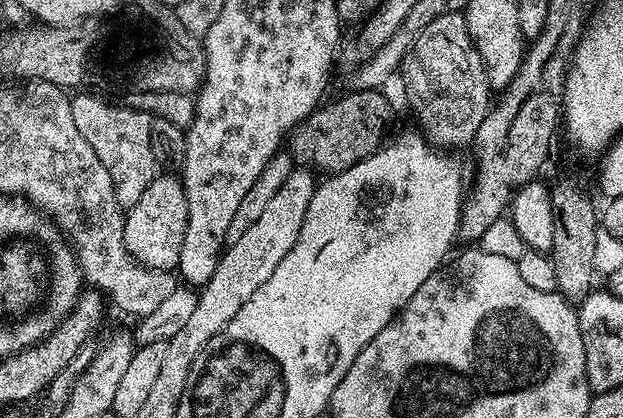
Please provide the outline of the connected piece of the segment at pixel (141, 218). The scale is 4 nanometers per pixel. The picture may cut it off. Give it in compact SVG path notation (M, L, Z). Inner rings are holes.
M171 172L160 173L145 188L141 200L126 211L124 220L124 244L130 252L151 250L149 266L153 269L174 271L179 264L181 244L185 240L187 227L187 201L183 191L183 183Z

